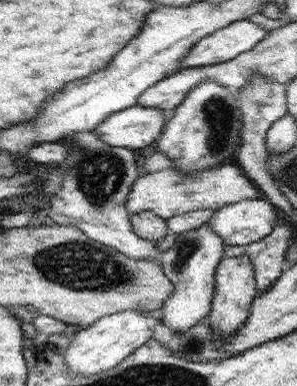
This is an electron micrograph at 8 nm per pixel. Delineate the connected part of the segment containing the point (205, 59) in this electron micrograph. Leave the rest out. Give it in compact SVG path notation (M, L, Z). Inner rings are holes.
M248 19L233 22L197 42L178 71L195 66L217 65L251 50L268 31Z

